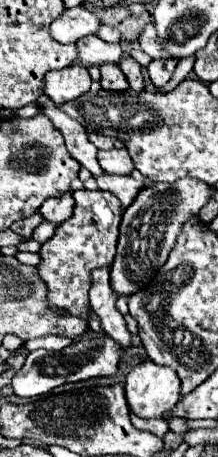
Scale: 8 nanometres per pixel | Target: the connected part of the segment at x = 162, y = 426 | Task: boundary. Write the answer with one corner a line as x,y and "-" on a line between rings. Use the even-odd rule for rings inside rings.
132,413
130,417
132,417
132,424
136,428
150,431
150,433
154,433
154,435
160,437
160,439
168,433
168,421
166,421
166,419
140,419
140,417
136,417
134,413

